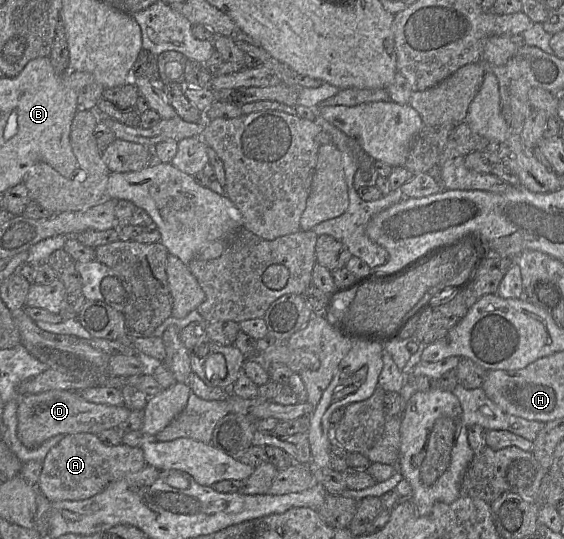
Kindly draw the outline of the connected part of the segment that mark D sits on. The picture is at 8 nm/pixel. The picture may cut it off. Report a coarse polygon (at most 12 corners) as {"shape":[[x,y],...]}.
{"shape":[[48,390],[19,398],[17,435],[34,449],[57,435],[118,429],[124,405]]}

